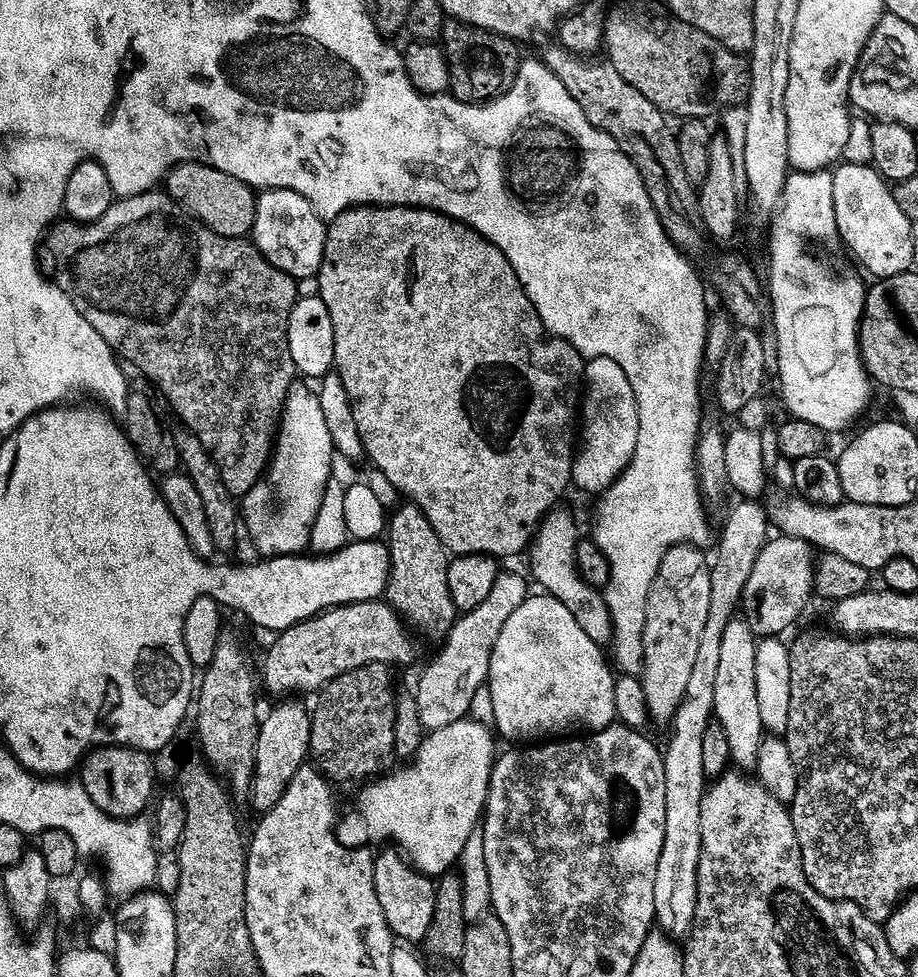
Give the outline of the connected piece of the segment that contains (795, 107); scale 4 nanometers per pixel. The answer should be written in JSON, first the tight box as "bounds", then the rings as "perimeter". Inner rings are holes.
{"bounds":[786,68,854,172],"perimeter":[[[790,68],[790,84],[786,91],[789,162],[797,172],[831,169],[843,157],[850,138],[850,126],[854,119],[848,98],[850,84],[844,84],[840,76],[836,76],[836,80],[828,80],[828,84],[824,84],[824,80],[828,80],[828,76],[816,76],[816,68],[812,68],[812,72],[808,72],[808,68]]]}

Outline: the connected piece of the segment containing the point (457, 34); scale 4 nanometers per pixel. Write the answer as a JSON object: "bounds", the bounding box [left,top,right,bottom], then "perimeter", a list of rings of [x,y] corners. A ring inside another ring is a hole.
{"bounds":[442,19,513,105],"perimeter":[[[449,19],[444,26],[442,35],[442,51],[445,60],[448,61],[448,80],[450,81],[451,95],[464,104],[481,105],[485,101],[502,99],[508,94],[513,83],[513,77],[508,77],[508,71],[512,68],[513,41],[506,36],[499,36],[493,32],[487,32],[481,28],[475,28],[472,24],[462,24],[459,20]]]}

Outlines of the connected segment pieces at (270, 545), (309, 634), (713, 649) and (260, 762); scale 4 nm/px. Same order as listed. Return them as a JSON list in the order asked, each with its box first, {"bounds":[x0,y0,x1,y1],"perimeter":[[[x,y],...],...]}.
[{"bounds":[242,380,336,558],"perimeter":[[[304,380],[292,383],[282,414],[282,423],[276,440],[276,457],[270,468],[283,502],[280,514],[266,512],[270,494],[264,489],[264,486],[256,487],[250,495],[243,497],[242,500],[245,529],[247,526],[257,550],[264,555],[264,558],[301,555],[309,547],[311,530],[317,514],[314,513],[314,506],[310,508],[310,504],[306,504],[308,508],[306,508],[306,516],[304,516],[304,508],[302,508],[302,504],[298,504],[298,498],[294,502],[294,492],[296,492],[296,488],[300,487],[302,492],[318,490],[320,495],[324,496],[333,477],[331,464],[334,458],[336,459],[333,439],[330,429],[327,427],[326,417],[323,416],[319,395],[313,387],[312,389],[310,387],[312,386]]]},{"bounds":[264,600,416,693],"perimeter":[[[367,600],[361,604],[343,604],[340,608],[329,608],[303,624],[296,624],[275,637],[272,649],[264,660],[264,684],[272,692],[319,693],[324,685],[350,670],[358,670],[371,664],[408,664],[416,656],[413,633],[406,627],[401,615],[387,602]]]},{"bounds":[658,500,770,936],"perimeter":[[[742,500],[731,512],[728,523],[720,532],[720,553],[711,565],[713,593],[710,597],[709,621],[702,634],[698,658],[687,683],[685,697],[676,719],[670,725],[672,741],[663,753],[666,784],[666,836],[658,863],[660,876],[660,910],[664,912],[662,924],[680,928],[686,936],[684,924],[692,924],[695,904],[698,902],[699,858],[702,854],[701,817],[705,791],[710,780],[704,776],[702,740],[714,714],[714,678],[717,674],[718,654],[724,628],[728,625],[732,606],[743,601],[746,582],[758,554],[770,539],[770,521],[767,509],[756,500]]]},{"bounds":[250,700,312,813],"perimeter":[[[288,700],[278,704],[276,708],[261,721],[258,746],[255,750],[255,778],[252,781],[252,795],[250,804],[258,810],[257,813],[269,812],[282,800],[283,794],[289,788],[294,775],[300,768],[305,767],[311,748],[309,746],[312,737],[312,717],[307,705],[301,703],[298,708],[288,708]]]}]

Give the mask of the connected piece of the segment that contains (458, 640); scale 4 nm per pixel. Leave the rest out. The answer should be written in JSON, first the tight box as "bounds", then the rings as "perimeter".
{"bounds":[414,571,529,729],"perimeter":[[[501,571],[490,596],[477,609],[463,613],[457,619],[452,632],[443,641],[444,649],[433,658],[432,665],[420,676],[420,685],[414,689],[425,729],[445,728],[471,713],[474,696],[487,685],[494,646],[506,622],[510,622],[510,614],[528,601],[529,581],[525,580],[516,572]]]}

